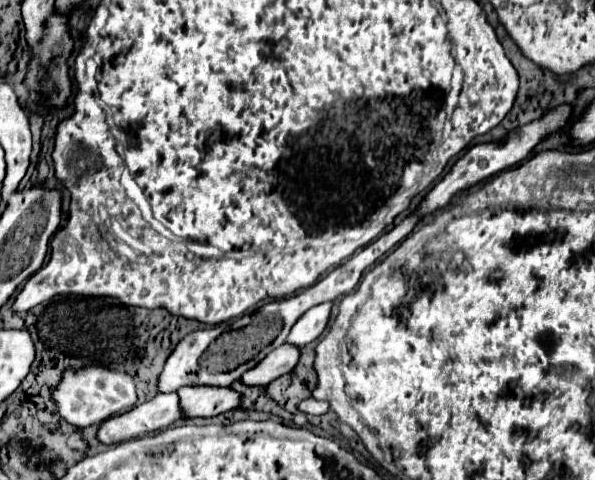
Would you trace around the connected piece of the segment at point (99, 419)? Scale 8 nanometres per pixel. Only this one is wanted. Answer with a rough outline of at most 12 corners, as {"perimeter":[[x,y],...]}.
{"perimeter":[[65,369],[55,411],[75,427],[101,425],[137,401],[129,373]]}

